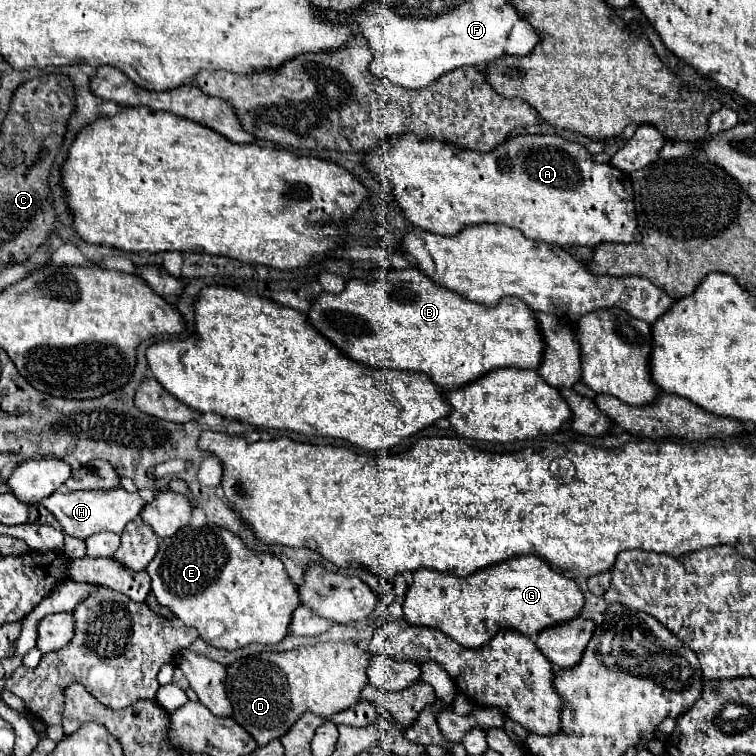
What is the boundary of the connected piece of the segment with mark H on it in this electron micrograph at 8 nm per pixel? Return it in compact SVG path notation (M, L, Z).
M122 488L92 490L92 492L68 492L68 494L64 494L62 490L56 490L48 498L44 498L42 504L58 520L64 534L86 540L88 536L92 536L96 532L102 532L102 530L120 534L122 528L126 526L126 522L138 518L138 514L142 512L144 500L138 496L138 492L128 494Z

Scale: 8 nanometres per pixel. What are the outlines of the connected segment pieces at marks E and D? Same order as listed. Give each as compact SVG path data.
M184 526L174 536L160 542L156 558L150 562L152 592L158 604L166 606L180 618L186 626L200 632L200 638L216 648L236 650L252 642L278 644L290 634L290 620L294 608L300 604L298 586L286 574L284 564L272 554L254 554L246 550L242 540L230 530L218 526L192 528Z
M320 642L316 646L302 646L290 652L260 652L238 658L226 668L226 694L232 704L232 718L254 736L258 746L266 746L274 738L282 738L286 730L304 714L312 712L320 718L330 718L336 712L352 708L360 702L360 690L366 682L366 658L372 654L358 648L354 642Z

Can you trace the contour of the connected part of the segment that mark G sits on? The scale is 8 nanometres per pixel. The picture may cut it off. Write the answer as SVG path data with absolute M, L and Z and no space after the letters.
M518 556L476 570L466 578L420 568L404 598L404 618L446 632L466 648L480 648L500 630L514 630L536 638L544 628L576 618L584 608L584 594L576 580L560 576L538 556Z

